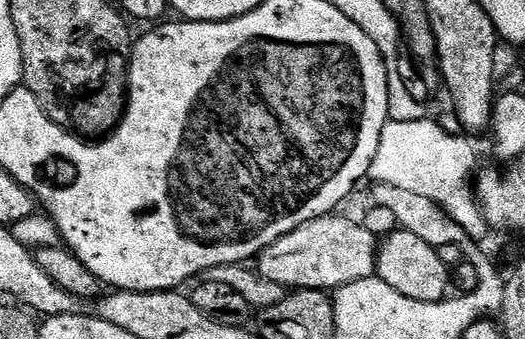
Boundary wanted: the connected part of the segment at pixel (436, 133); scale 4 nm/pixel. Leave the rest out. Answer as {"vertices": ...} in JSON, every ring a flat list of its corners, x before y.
{"vertices":[[419,119,417,121,409,121,408,123,400,123,399,121,389,120,386,122,384,131,380,135,380,147,376,147,376,155,372,159,370,164,370,171,368,174,369,180,377,184,392,184,394,187,402,187,405,190,413,191,415,194,424,195,425,199,435,201,440,208,445,209,453,218,457,218,460,227,464,229,472,237,472,239,478,242,485,242,486,233,488,234,488,226,485,219,482,218,482,209,478,206,478,198,475,190,472,188,472,178,475,176,476,168,474,164,477,163,478,157,474,154,474,145,469,141,471,138,466,135,455,135,444,131,441,124,437,120,430,121,431,119]]}

